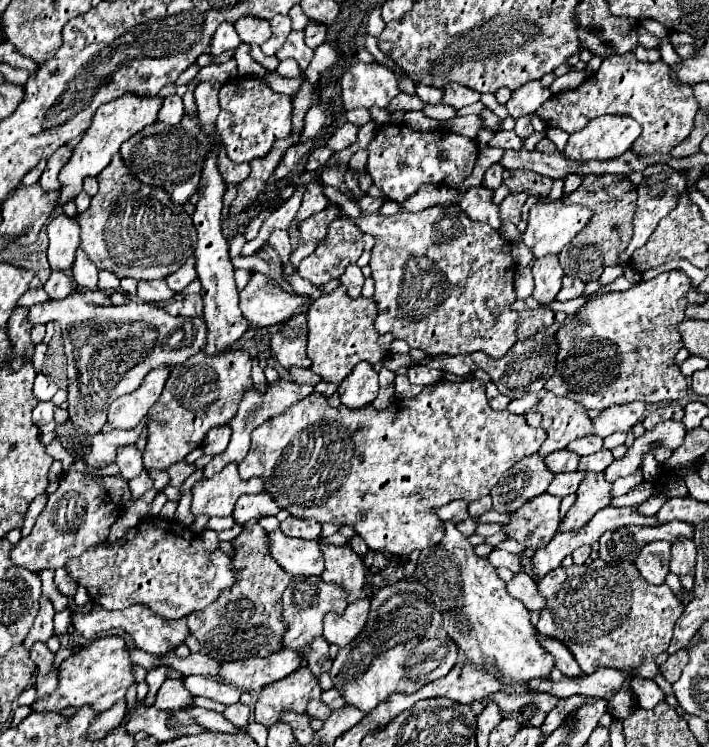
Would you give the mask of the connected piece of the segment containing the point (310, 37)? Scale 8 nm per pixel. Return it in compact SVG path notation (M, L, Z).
M311 21L311 23L305 27L305 43L307 43L311 49L317 49L321 43L325 43L327 31L329 31L329 29L327 29L325 25Z

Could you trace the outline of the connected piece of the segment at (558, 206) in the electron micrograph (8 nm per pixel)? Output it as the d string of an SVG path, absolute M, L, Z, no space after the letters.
M541 197L529 209L527 231L525 231L525 235L521 239L533 251L533 255L537 259L545 257L549 253L559 253L577 235L577 231L581 231L589 223L591 217L593 217L593 211L589 207L569 205L569 203L565 203L565 197L561 197L557 201L547 201L547 197Z

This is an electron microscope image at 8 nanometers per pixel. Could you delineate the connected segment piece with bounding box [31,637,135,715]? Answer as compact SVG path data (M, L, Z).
M101 637L93 643L85 645L79 653L71 655L59 665L59 685L55 691L37 697L31 705L35 713L55 711L61 713L65 707L83 707L89 705L97 715L107 711L117 699L123 699L127 689L135 683L133 679L133 663L127 653L127 645L121 637Z

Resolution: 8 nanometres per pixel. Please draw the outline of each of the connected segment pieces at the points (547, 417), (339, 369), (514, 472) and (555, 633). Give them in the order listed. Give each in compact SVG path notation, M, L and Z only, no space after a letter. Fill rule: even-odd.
M537 391L537 393L529 393L525 397L519 397L519 399L513 399L509 401L509 405L505 407L509 413L525 413L525 411L539 411L543 415L543 429L547 431L547 441L539 447L539 455L541 457L547 457L549 453L557 451L557 449L565 449L571 441L575 439L581 439L585 435L591 435L593 431L593 421L589 419L585 407L581 407L581 403L573 401L573 399L567 399L567 397L557 397L553 395L551 391Z
M339 285L335 291L321 295L309 305L307 319L309 319L309 343L307 343L307 355L313 361L311 371L321 375L321 379L331 383L341 383L359 361L367 361L375 365L381 361L391 347L393 335L381 335L375 329L375 301L373 299L349 299L343 285Z
M535 453L513 465L493 487L493 509L499 513L515 513L529 499L543 495L553 481L553 473L545 467L543 459Z
M597 559L591 565L581 565L581 567L561 565L553 569L549 575L545 575L537 583L537 589L545 595L545 599L549 599L549 609L541 611L537 631L565 643L585 675L597 671L599 667L611 667L619 671L637 669L637 675L657 681L657 685L665 694L673 693L672 684L667 683L665 677L661 675L655 657L667 651L673 637L673 627L677 619L683 615L685 603L677 599L675 593L665 583L649 585L633 563L605 563Z

